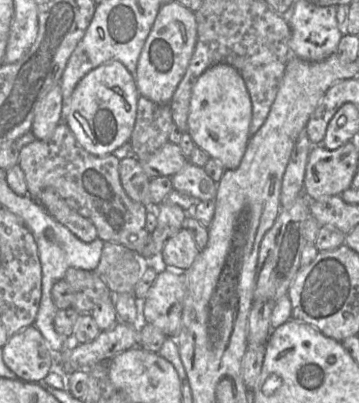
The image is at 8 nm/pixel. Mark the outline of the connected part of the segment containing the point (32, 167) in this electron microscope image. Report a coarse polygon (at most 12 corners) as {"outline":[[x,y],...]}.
{"outline":[[65,121],[22,147],[28,195],[54,188],[104,242],[141,255],[147,211],[120,160],[80,146]]}

